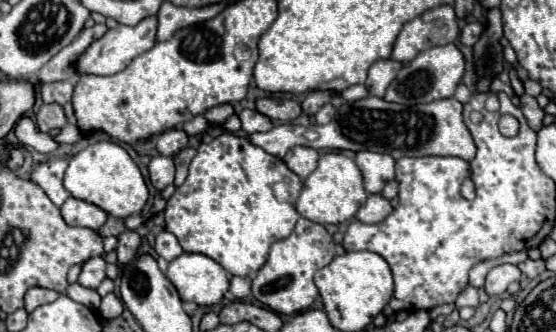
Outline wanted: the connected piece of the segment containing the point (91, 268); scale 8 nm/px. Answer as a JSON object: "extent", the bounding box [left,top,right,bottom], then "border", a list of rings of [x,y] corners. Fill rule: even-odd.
{"extent":[78,256,106,288],"border":[[[100,256],[90,258],[90,260],[84,264],[84,268],[82,268],[80,276],[78,276],[78,284],[86,286],[86,288],[98,288],[100,282],[106,278],[104,268],[106,268],[104,258],[100,258]]]}

